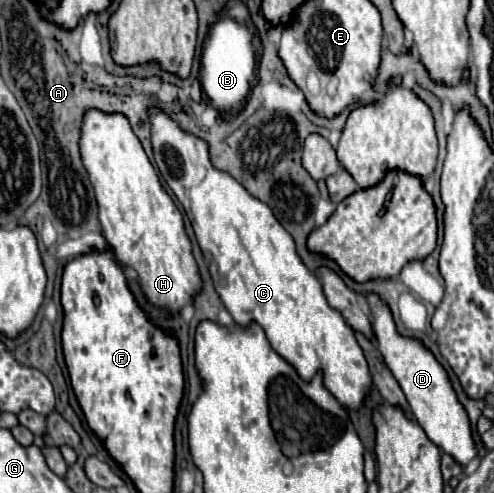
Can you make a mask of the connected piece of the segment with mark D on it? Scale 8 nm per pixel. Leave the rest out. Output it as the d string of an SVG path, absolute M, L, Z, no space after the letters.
M368 295L366 299L368 299L370 311L374 315L372 329L376 335L378 349L384 355L384 361L390 367L390 371L394 373L396 381L400 383L416 421L426 431L426 435L432 443L436 443L440 449L450 453L464 467L468 461L472 461L476 457L476 447L472 441L468 415L466 415L464 407L458 403L446 371L420 341L406 339L396 333L396 325L392 321L390 309L376 295Z

